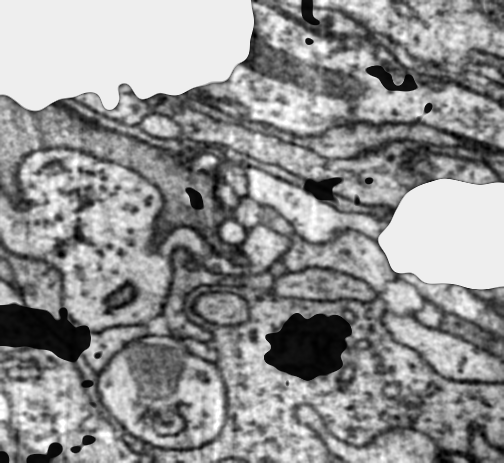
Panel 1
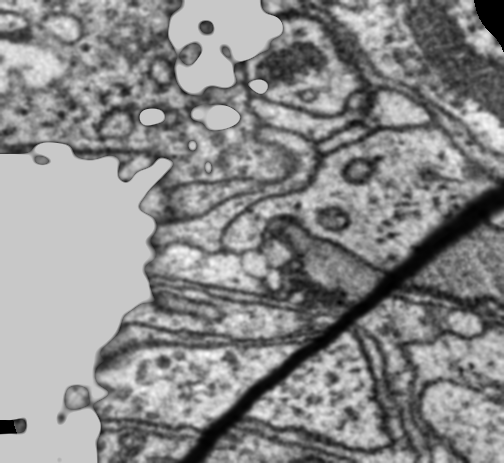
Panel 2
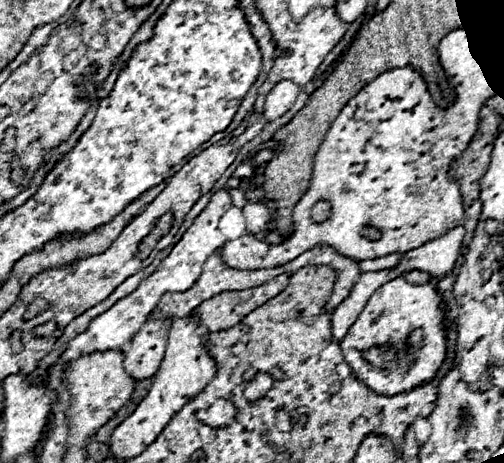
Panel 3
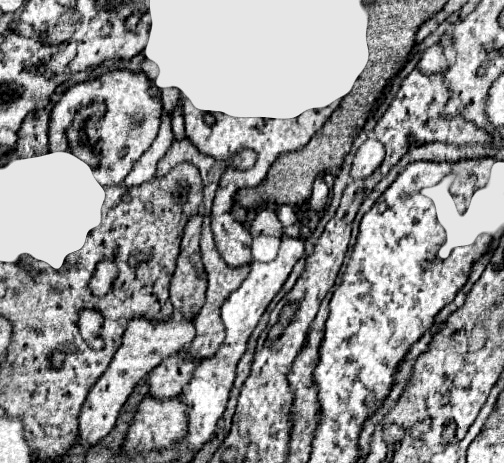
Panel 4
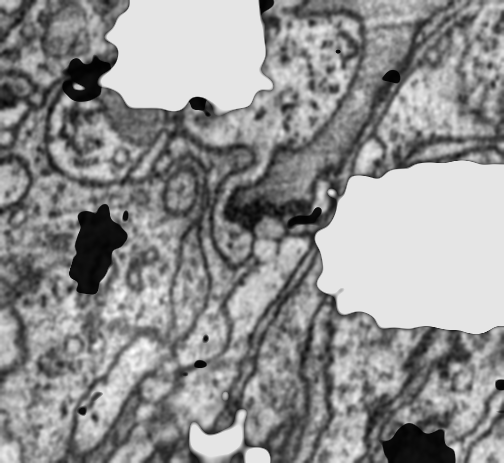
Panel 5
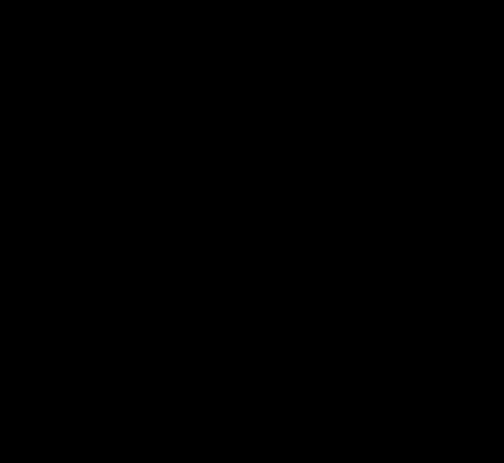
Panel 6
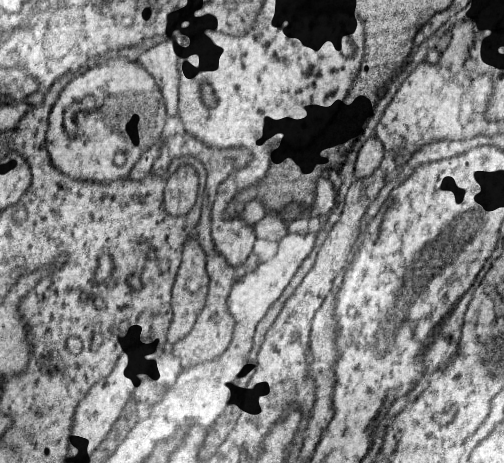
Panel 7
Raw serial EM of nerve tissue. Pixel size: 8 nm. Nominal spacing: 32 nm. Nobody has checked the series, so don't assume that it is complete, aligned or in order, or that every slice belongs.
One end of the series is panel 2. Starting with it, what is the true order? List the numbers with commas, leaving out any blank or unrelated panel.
2, 3, 4, 5, 7, 1

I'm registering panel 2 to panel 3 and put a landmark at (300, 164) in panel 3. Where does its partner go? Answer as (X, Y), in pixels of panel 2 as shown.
(346, 266)

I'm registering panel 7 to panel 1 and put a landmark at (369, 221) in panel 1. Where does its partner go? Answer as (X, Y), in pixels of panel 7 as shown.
(244, 349)

